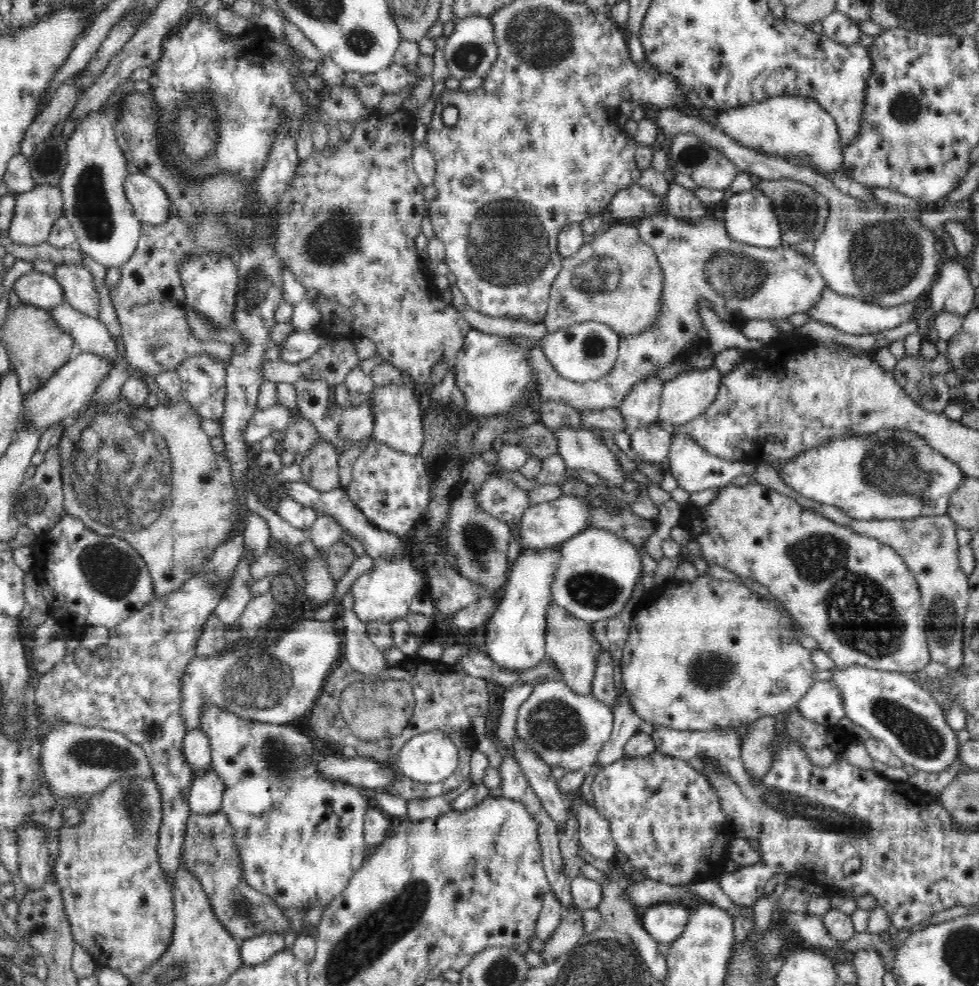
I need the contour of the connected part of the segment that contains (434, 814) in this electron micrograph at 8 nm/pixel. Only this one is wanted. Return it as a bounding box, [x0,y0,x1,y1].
[405,778,472,820]

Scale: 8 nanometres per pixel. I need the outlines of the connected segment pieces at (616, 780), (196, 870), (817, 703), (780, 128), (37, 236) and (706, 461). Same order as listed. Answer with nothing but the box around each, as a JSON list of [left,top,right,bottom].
[[593,751,736,886],[181,811,291,941],[796,681,846,726],[714,95,846,175],[7,186,64,246],[665,433,757,493]]

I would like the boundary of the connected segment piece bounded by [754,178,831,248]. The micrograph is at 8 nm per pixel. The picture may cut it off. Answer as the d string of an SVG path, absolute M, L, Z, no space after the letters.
M754 178L754 182L755 188L768 196L773 203L774 214L778 217L780 229L782 230L784 245L795 248L802 241L816 242L824 233L831 207L829 201L814 190L812 186L790 179L766 181Z

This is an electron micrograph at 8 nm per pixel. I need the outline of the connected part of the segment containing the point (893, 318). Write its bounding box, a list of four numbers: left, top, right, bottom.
[808,288,916,336]

